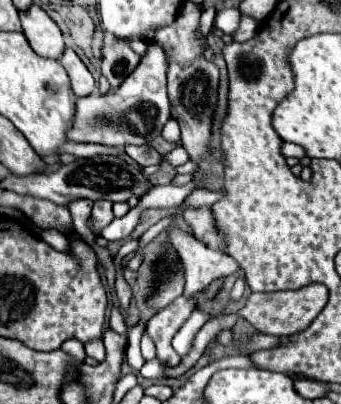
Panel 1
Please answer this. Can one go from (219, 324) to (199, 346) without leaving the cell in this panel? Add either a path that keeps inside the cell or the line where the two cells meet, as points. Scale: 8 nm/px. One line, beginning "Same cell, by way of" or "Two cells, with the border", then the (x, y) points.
Same cell, by way of (209, 336)

